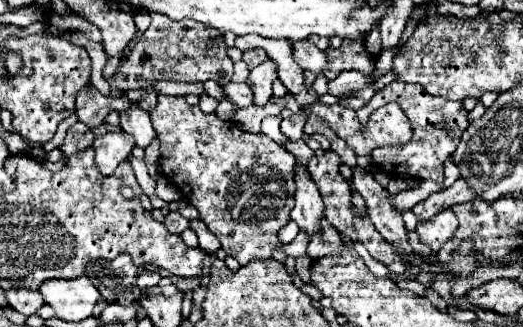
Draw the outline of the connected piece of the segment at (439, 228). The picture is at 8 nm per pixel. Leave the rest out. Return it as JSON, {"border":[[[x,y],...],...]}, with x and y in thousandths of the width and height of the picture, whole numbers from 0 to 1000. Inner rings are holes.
{"border":[[[855,639],[855,645],[843,645],[832,670],[816,676],[816,682],[801,682],[801,688],[797,688],[797,713],[801,713],[805,743],[820,749],[820,755],[824,755],[824,774],[836,780],[839,761],[843,761],[859,731],[866,731],[870,694],[878,694],[874,664],[866,657],[866,645]]]}

